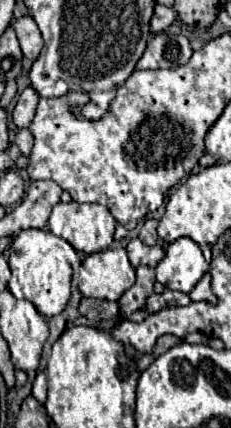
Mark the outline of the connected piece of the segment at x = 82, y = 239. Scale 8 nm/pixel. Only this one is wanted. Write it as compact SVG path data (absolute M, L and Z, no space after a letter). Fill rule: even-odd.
M60 202L54 206L52 216L48 220L50 232L68 240L76 252L80 254L92 254L92 252L102 252L112 244L112 236L114 236L114 228L116 228L116 220L110 214L110 210L102 204L80 204L80 202Z

